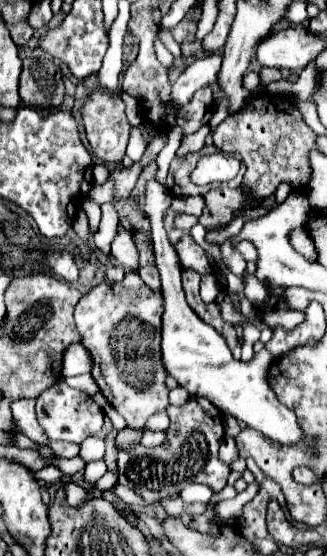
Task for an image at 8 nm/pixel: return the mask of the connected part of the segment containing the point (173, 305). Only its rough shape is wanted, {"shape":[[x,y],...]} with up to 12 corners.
{"shape":[[144,184],[162,278],[162,358],[192,396],[282,444],[302,432],[266,384],[268,348],[234,360],[188,306],[164,230],[168,188]]}

